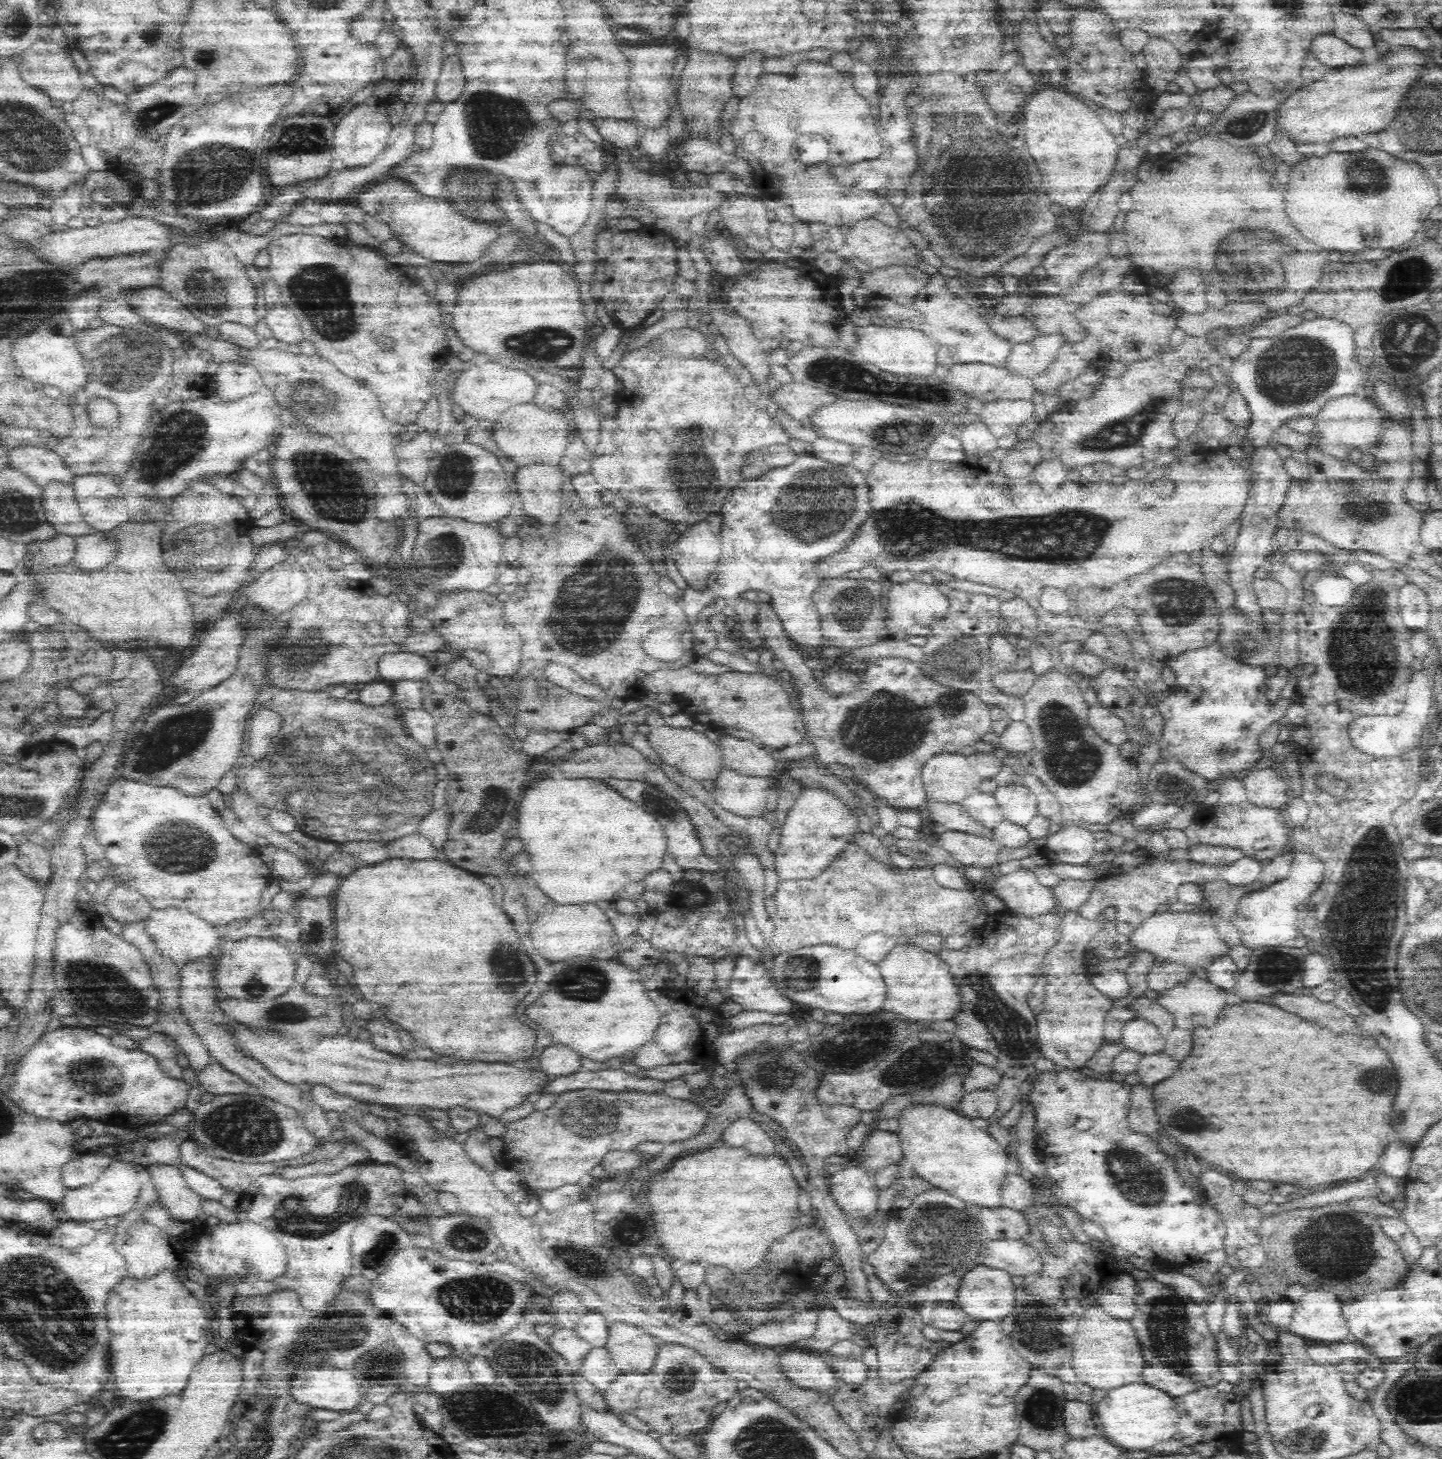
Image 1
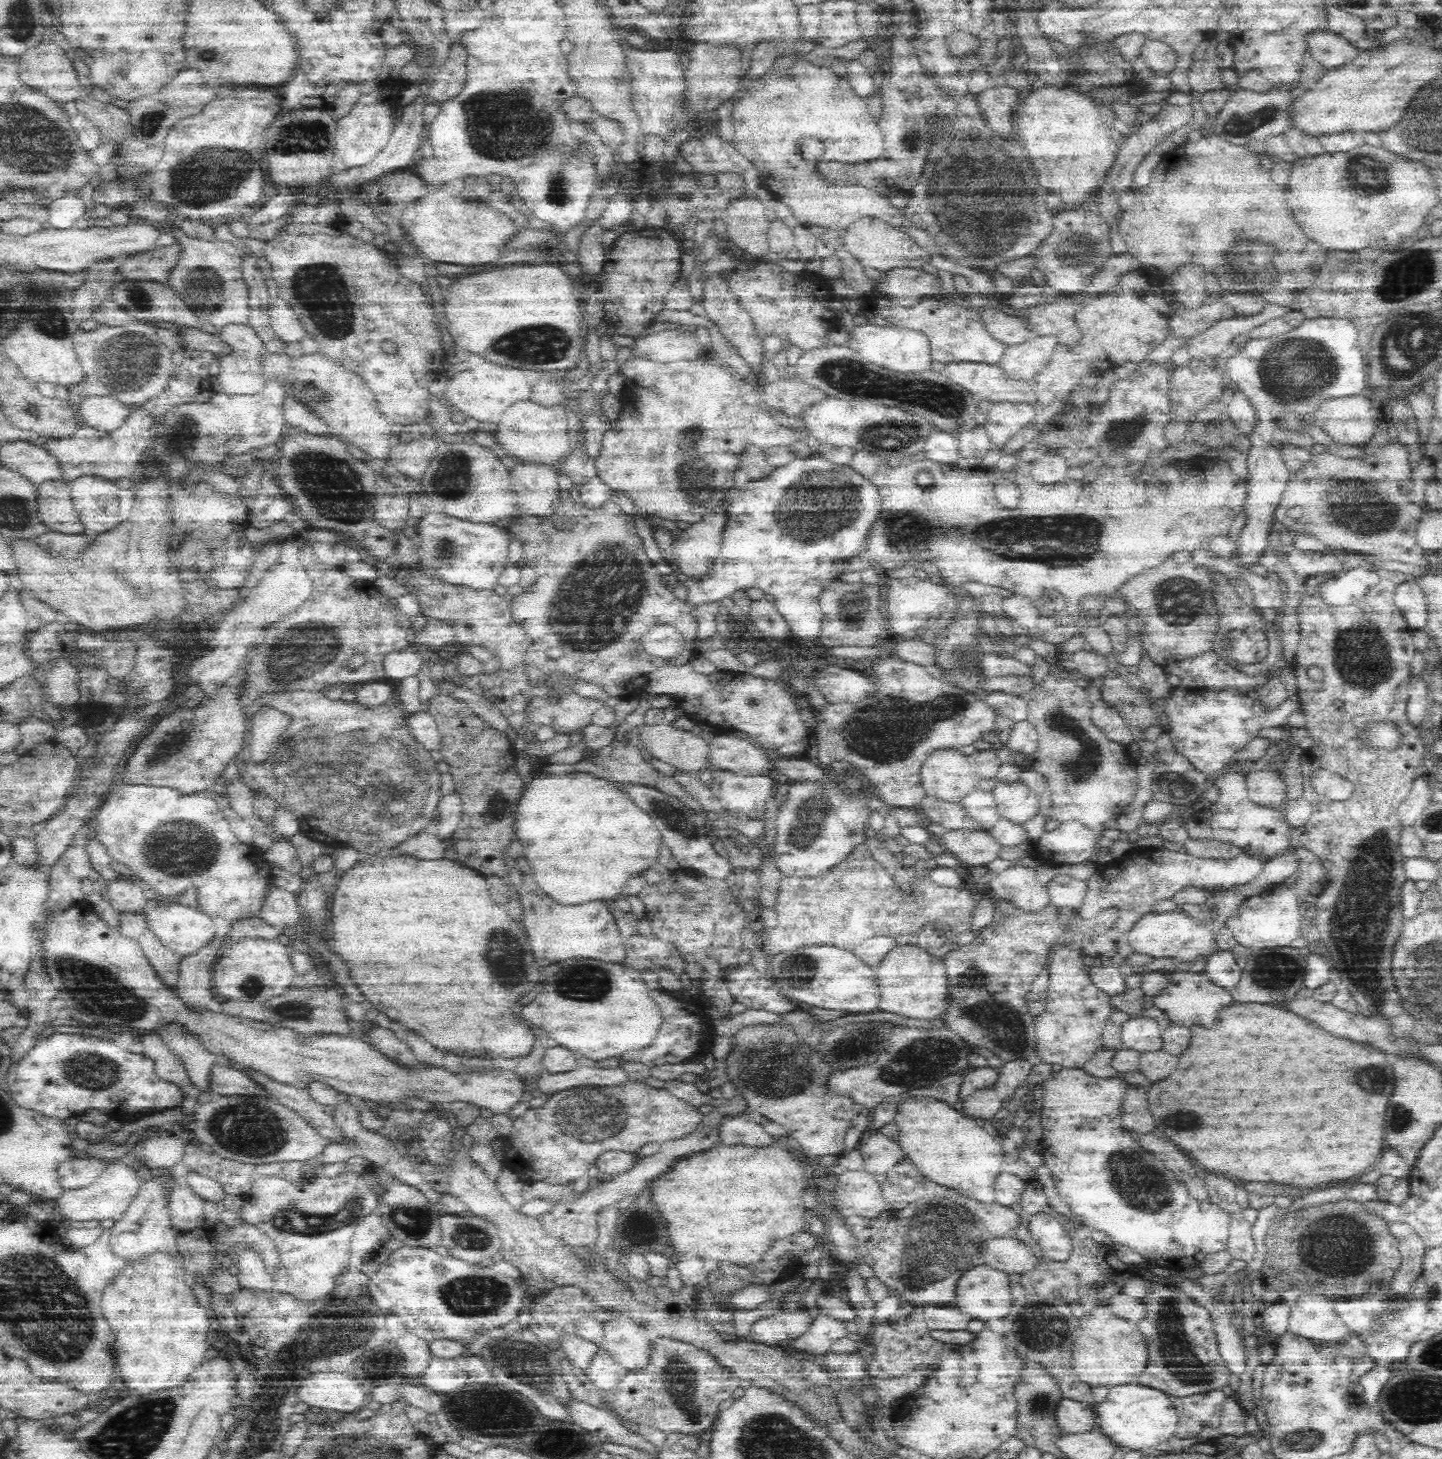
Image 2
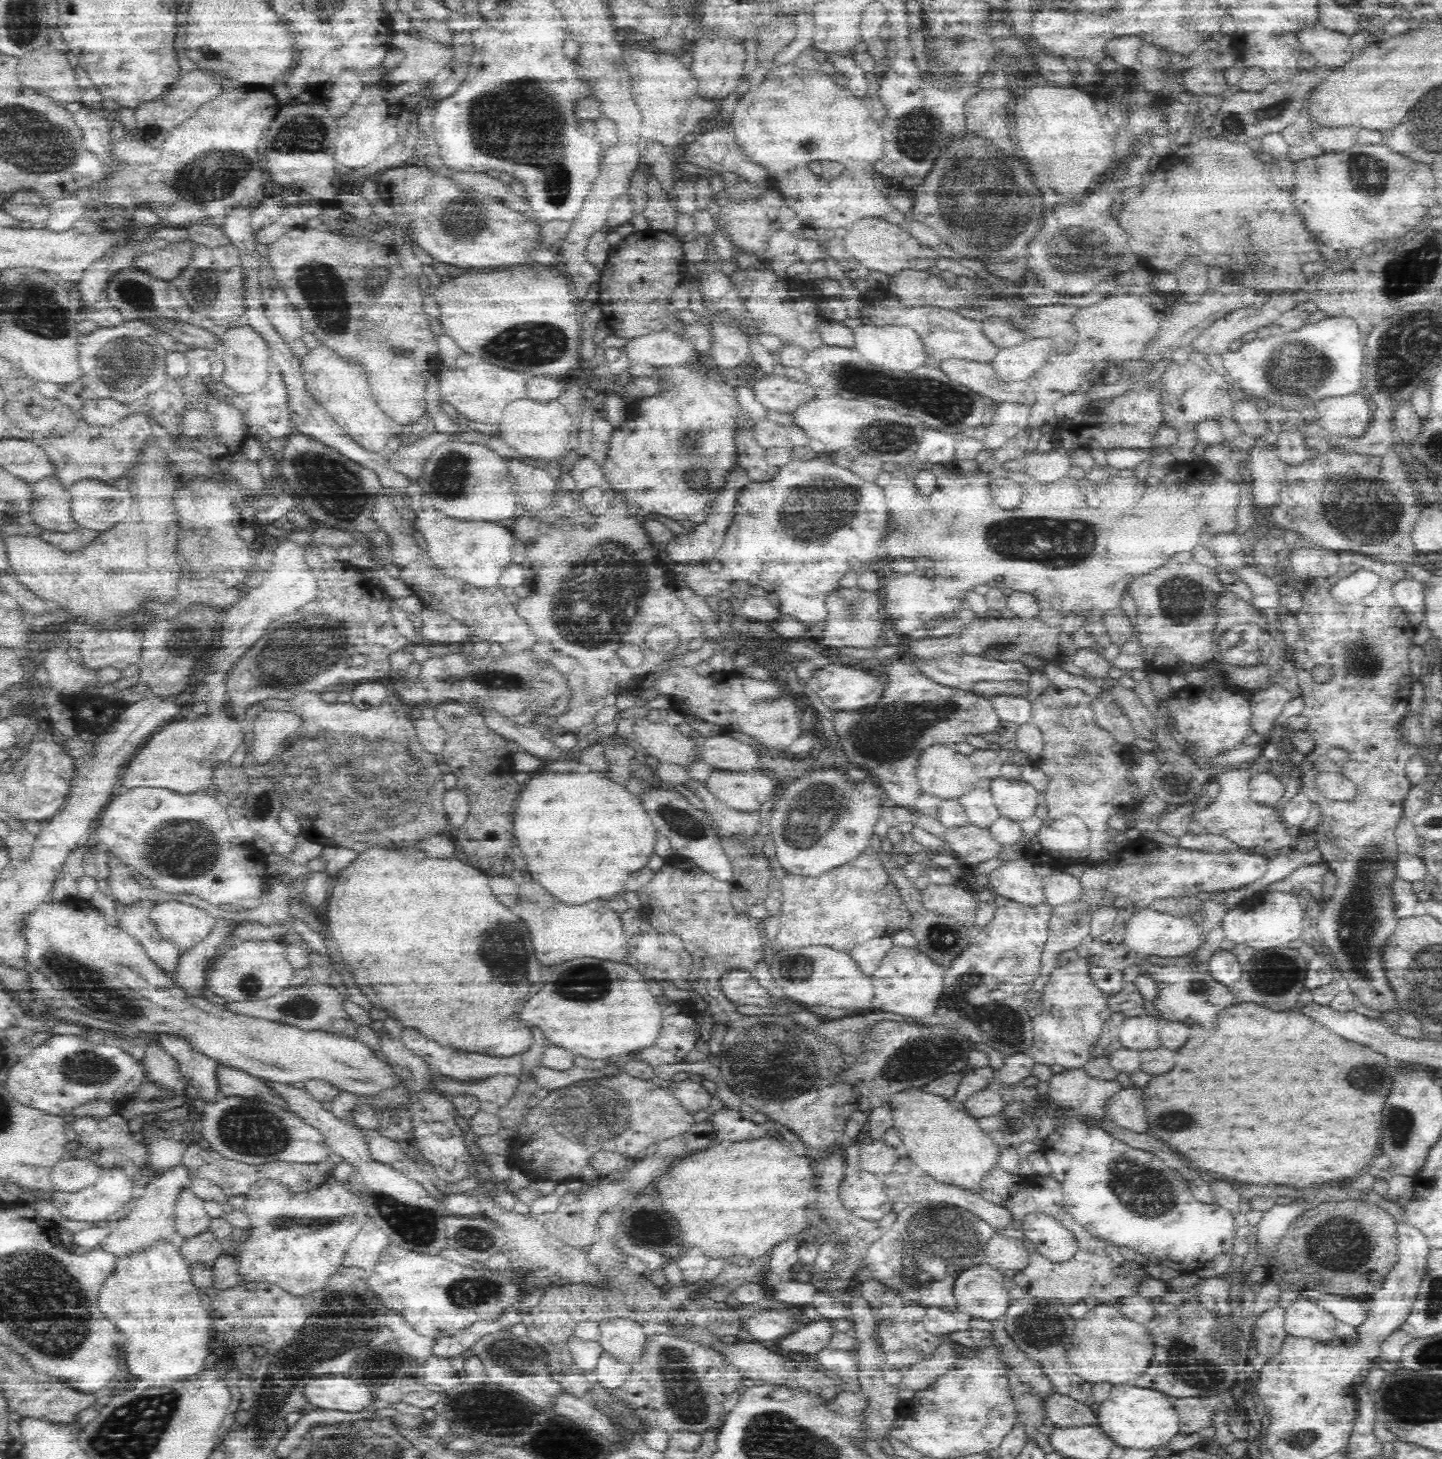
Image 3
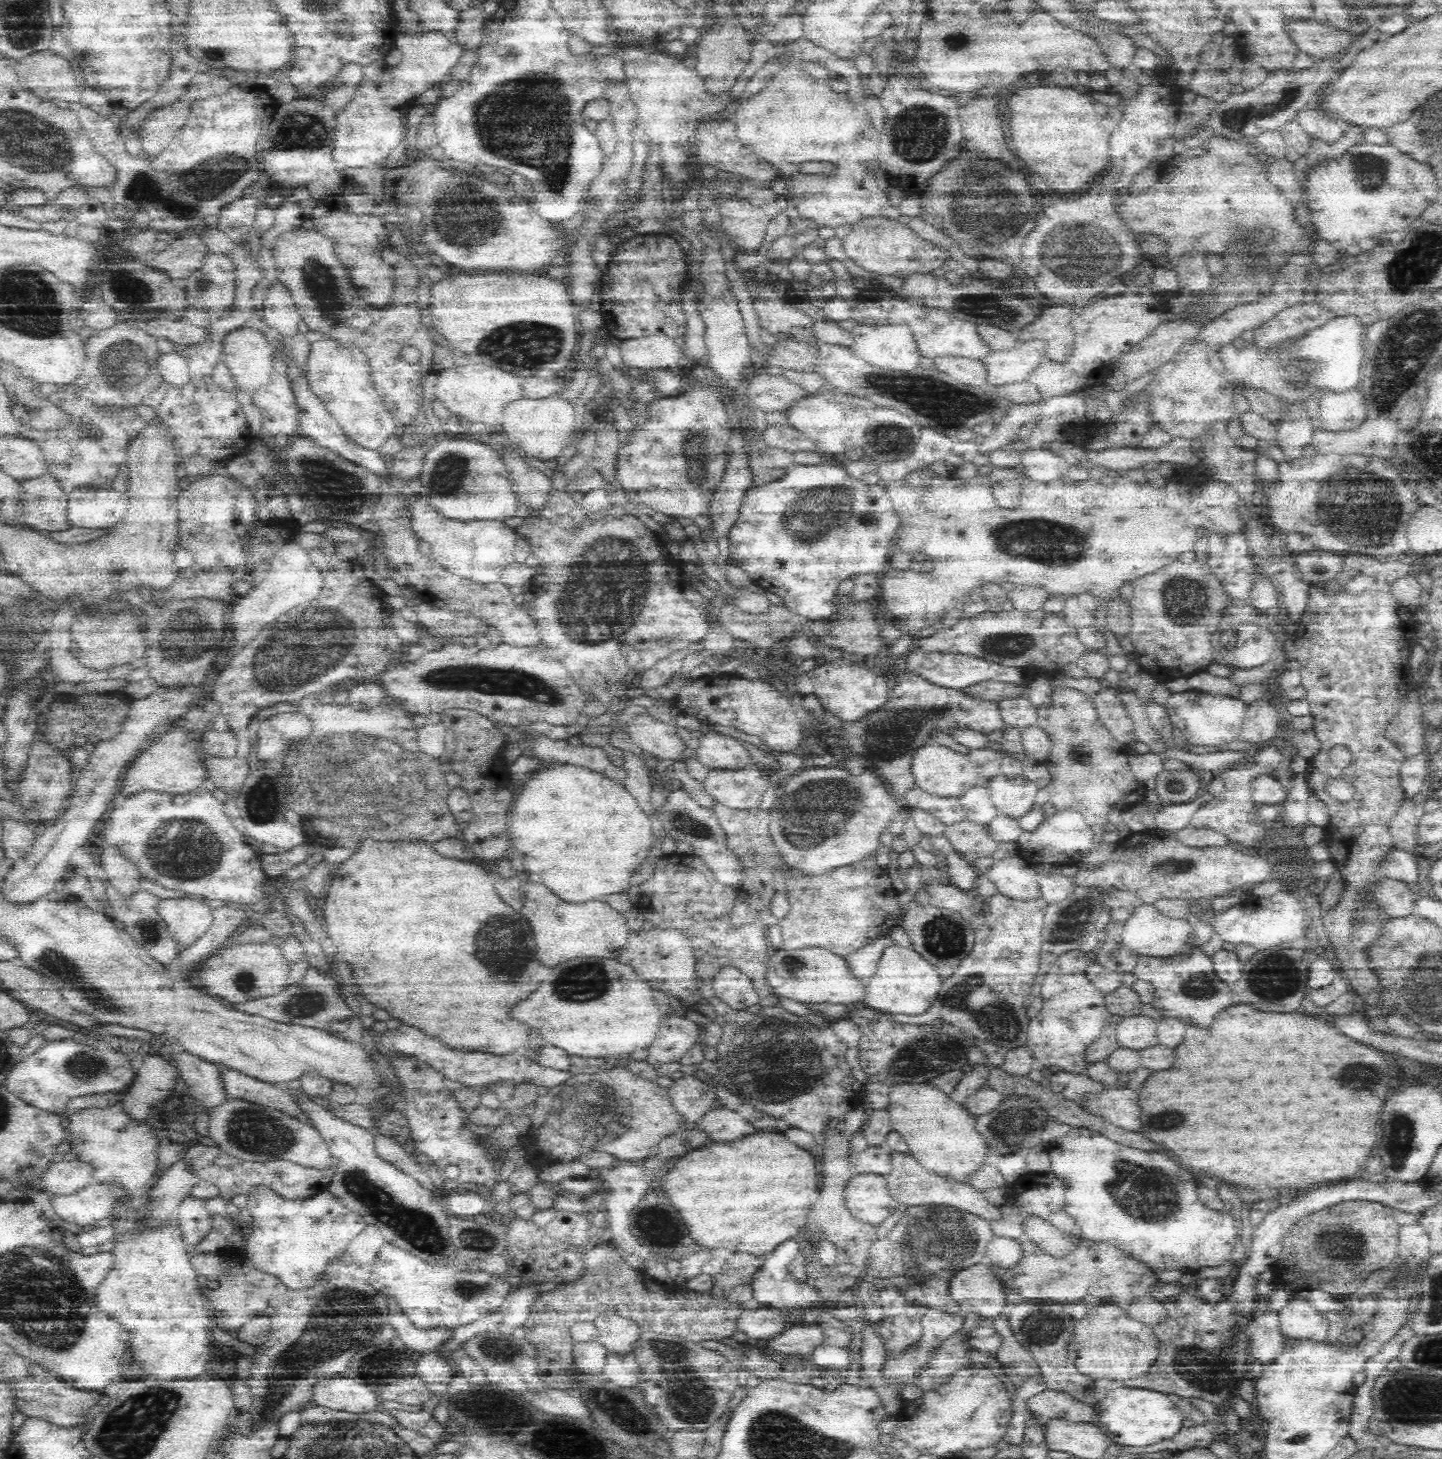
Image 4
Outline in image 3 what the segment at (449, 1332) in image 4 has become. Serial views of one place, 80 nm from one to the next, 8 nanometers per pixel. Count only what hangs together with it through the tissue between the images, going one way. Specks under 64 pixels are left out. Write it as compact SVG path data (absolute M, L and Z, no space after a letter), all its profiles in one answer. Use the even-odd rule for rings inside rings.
M387 1310L386 1322L389 1323L392 1334L398 1338L402 1350L410 1354L418 1364L424 1364L433 1355L434 1339L418 1334L402 1315L394 1310Z

